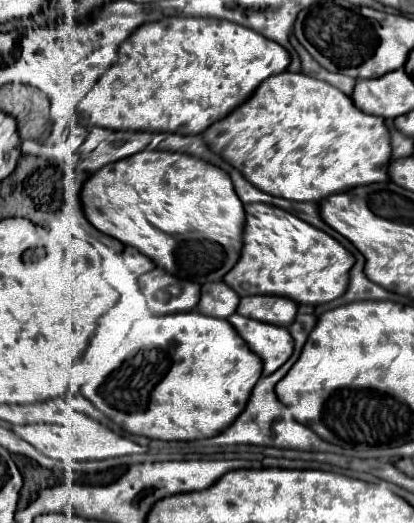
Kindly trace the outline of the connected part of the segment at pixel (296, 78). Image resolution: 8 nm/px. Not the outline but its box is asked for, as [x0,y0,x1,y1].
[201,71,391,203]

